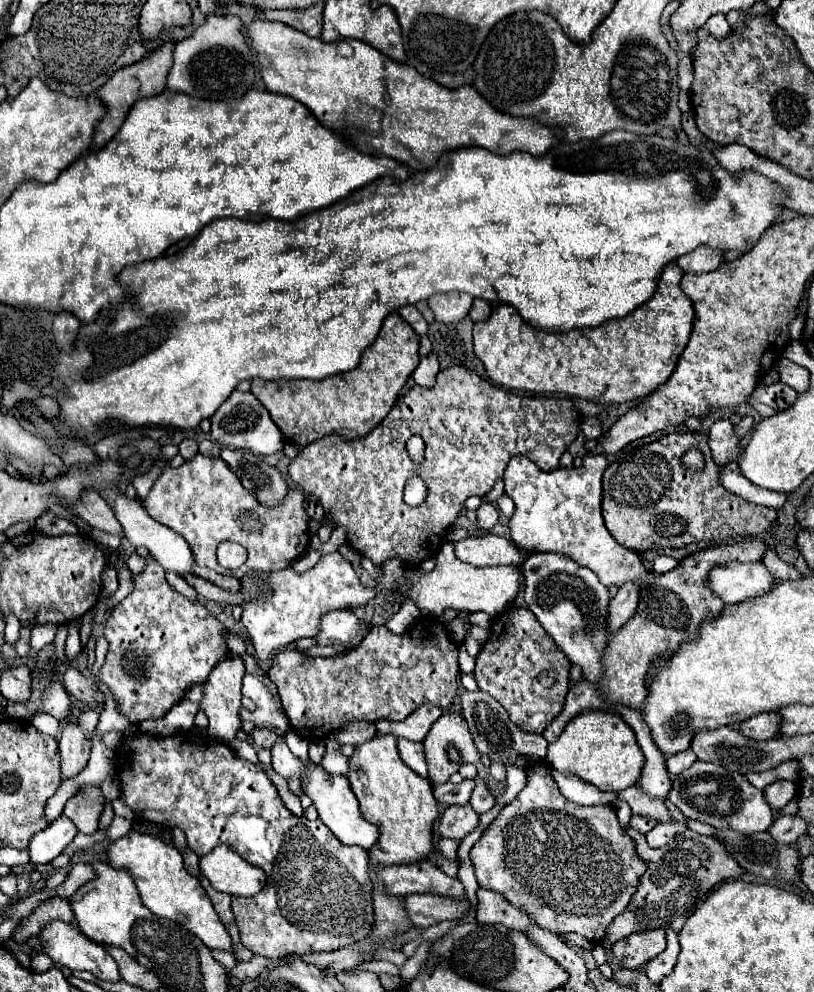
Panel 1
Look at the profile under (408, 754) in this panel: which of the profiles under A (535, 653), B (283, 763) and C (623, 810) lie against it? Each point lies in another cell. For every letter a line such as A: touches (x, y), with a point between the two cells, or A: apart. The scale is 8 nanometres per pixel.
A: apart
B: apart
C: apart

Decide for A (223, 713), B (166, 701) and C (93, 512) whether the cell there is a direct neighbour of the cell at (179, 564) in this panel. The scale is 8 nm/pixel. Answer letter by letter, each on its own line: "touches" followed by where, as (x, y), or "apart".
A: apart
B: touches (157, 562)
C: touches (113, 513)

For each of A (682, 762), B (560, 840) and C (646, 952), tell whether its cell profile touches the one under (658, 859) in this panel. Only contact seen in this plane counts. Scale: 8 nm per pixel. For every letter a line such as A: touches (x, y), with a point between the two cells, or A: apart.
A: apart
B: touches (637, 883)
C: touches (635, 932)

